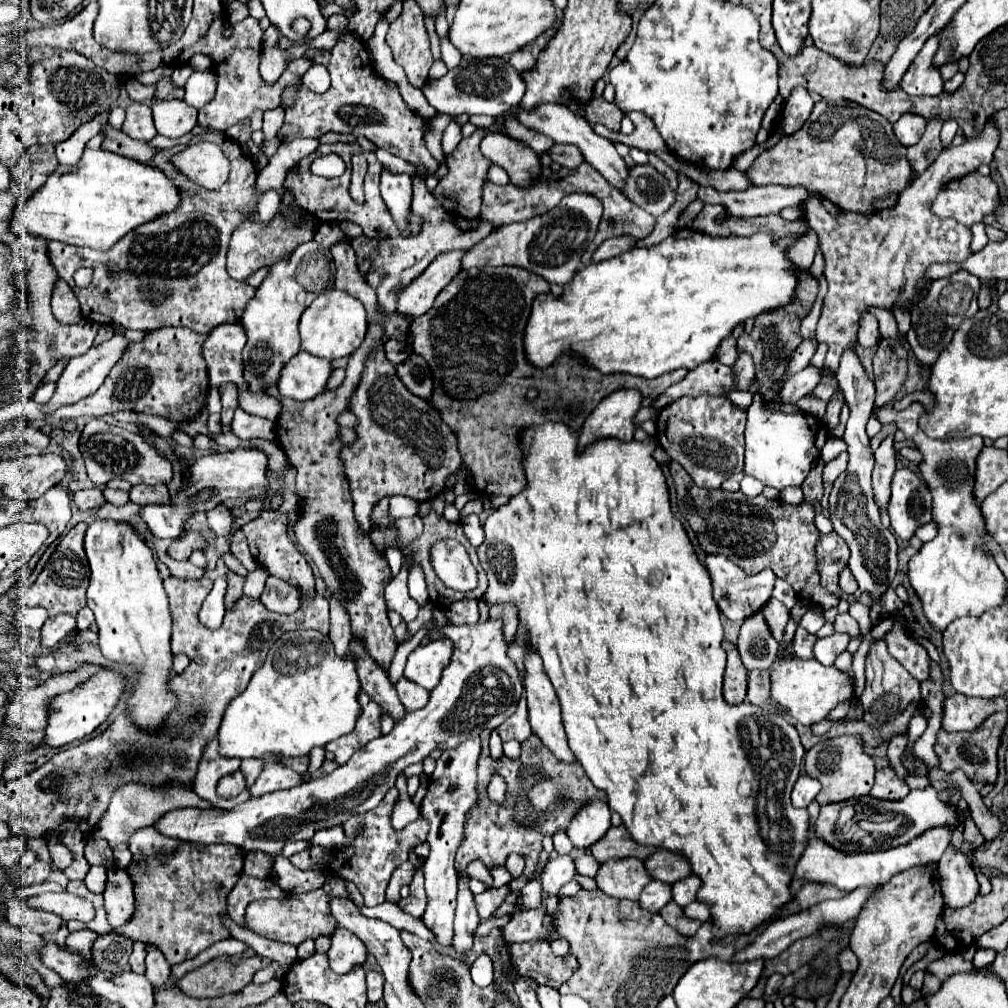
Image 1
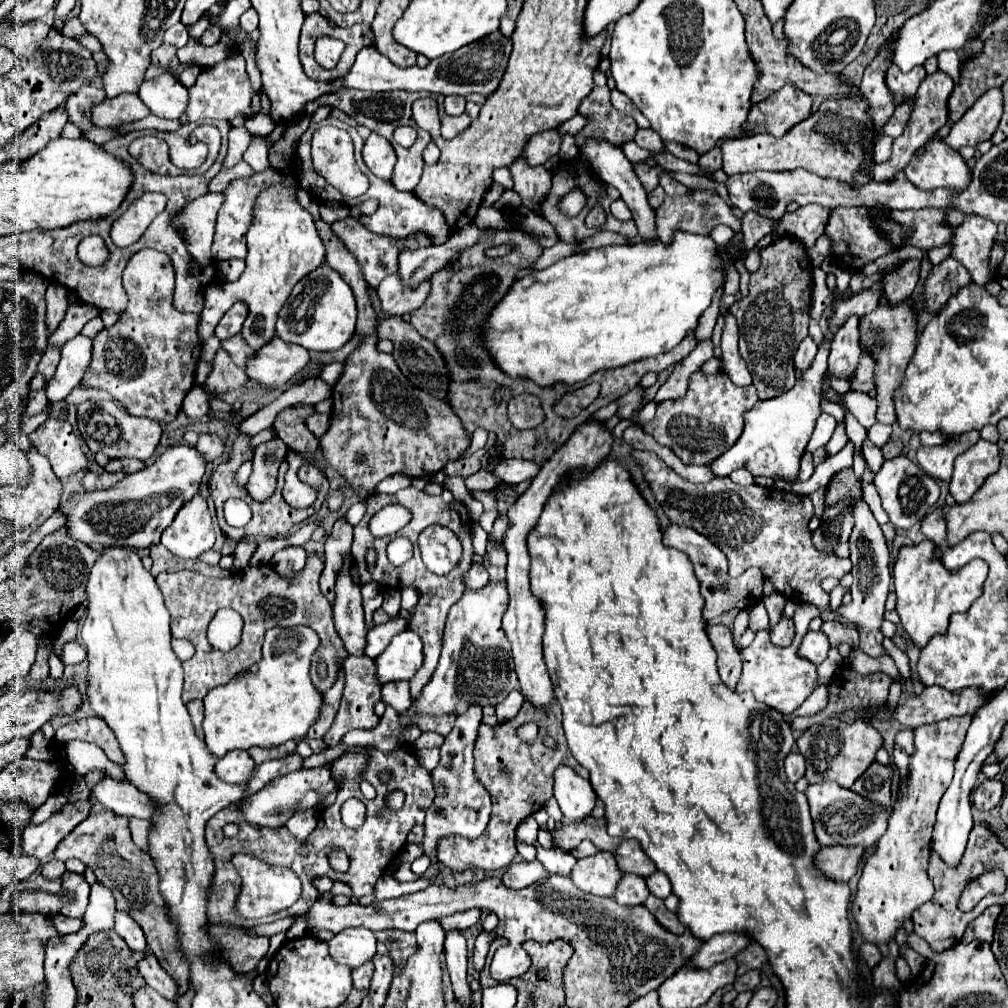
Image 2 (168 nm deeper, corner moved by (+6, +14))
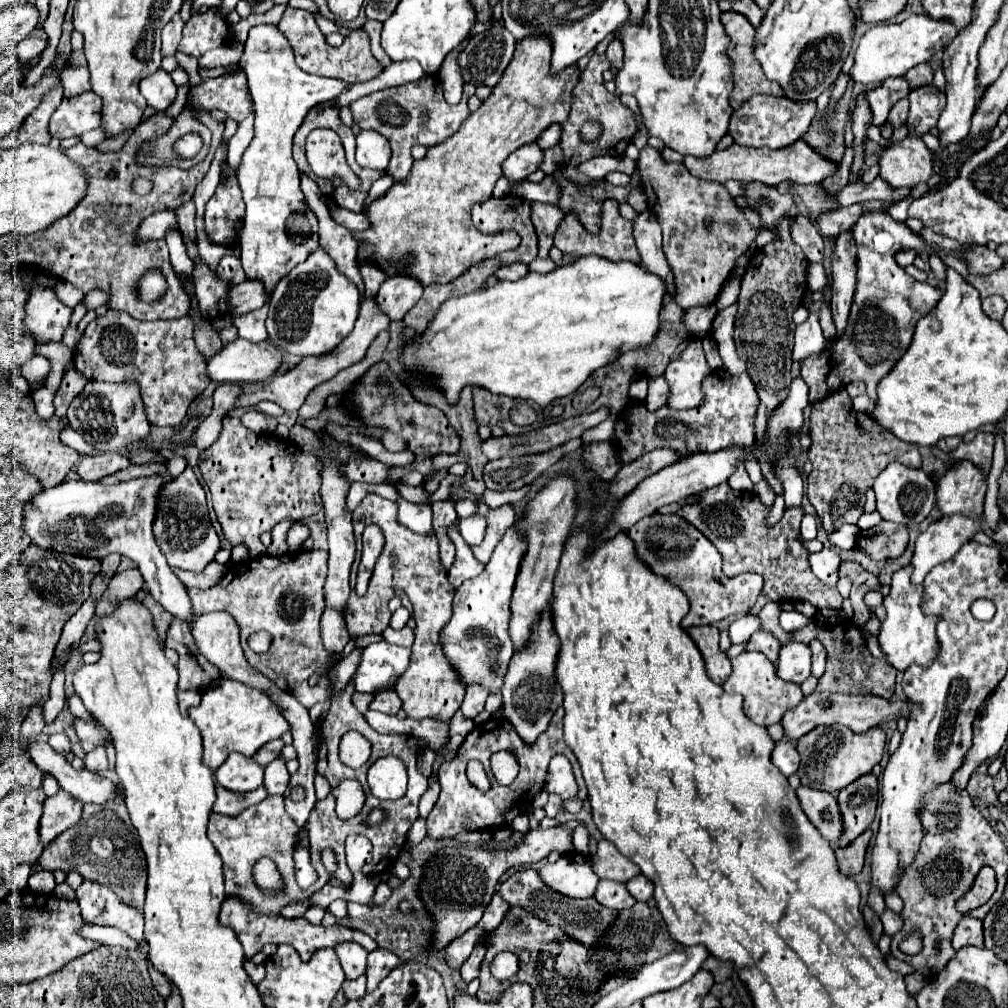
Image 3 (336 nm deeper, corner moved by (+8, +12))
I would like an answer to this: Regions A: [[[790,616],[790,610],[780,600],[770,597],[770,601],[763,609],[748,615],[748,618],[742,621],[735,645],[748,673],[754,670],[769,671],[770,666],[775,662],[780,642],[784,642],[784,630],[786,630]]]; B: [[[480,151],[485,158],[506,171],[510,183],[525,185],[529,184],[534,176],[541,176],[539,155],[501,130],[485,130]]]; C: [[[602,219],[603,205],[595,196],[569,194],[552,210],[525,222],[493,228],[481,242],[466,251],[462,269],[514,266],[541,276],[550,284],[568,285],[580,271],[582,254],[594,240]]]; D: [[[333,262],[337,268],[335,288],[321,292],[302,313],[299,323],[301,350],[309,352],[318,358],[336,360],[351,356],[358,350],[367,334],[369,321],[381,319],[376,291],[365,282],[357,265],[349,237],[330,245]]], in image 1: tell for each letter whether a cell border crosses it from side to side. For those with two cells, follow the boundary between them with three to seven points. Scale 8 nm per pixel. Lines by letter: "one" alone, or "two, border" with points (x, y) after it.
A: two, border (763, 609), (762, 612), (770, 627), (771, 635), (779, 643)
B: one
C: one
D: two, border (335, 288), (347, 291), (355, 297), (363, 305), (368, 321)

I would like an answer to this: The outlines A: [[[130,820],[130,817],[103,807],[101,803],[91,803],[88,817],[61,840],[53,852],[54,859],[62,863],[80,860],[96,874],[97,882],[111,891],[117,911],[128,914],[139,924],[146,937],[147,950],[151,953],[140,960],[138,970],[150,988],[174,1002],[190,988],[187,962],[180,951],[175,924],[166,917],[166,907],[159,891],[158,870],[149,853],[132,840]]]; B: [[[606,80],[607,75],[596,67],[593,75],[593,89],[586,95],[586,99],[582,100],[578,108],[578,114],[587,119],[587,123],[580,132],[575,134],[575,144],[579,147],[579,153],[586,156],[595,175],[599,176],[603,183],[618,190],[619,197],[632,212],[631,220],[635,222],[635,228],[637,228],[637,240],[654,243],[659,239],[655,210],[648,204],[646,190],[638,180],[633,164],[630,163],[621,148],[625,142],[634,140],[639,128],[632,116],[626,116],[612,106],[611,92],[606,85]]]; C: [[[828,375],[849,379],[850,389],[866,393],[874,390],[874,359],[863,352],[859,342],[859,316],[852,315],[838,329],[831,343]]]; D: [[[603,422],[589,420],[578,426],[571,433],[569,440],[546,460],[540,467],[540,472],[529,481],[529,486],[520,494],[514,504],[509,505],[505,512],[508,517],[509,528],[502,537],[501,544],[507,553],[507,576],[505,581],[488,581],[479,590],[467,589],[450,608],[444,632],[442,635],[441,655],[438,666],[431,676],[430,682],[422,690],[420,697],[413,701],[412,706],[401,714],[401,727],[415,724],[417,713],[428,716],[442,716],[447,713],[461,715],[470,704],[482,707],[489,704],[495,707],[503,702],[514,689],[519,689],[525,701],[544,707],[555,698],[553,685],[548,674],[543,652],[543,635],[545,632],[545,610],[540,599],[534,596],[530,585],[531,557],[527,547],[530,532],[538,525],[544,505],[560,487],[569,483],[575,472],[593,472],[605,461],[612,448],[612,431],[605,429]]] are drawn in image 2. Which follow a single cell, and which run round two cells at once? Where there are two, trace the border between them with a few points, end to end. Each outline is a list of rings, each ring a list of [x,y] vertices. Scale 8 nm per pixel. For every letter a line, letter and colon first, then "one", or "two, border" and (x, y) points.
A: two, border (151, 952), (159, 965), (174, 981), (179, 995)
B: two, border (579, 147), (591, 138), (601, 139), (620, 147)
C: two, border (862, 351), (856, 365), (849, 378)
D: two, border (506, 580), (509, 600), (500, 625), (510, 644), (510, 654), (519, 688)

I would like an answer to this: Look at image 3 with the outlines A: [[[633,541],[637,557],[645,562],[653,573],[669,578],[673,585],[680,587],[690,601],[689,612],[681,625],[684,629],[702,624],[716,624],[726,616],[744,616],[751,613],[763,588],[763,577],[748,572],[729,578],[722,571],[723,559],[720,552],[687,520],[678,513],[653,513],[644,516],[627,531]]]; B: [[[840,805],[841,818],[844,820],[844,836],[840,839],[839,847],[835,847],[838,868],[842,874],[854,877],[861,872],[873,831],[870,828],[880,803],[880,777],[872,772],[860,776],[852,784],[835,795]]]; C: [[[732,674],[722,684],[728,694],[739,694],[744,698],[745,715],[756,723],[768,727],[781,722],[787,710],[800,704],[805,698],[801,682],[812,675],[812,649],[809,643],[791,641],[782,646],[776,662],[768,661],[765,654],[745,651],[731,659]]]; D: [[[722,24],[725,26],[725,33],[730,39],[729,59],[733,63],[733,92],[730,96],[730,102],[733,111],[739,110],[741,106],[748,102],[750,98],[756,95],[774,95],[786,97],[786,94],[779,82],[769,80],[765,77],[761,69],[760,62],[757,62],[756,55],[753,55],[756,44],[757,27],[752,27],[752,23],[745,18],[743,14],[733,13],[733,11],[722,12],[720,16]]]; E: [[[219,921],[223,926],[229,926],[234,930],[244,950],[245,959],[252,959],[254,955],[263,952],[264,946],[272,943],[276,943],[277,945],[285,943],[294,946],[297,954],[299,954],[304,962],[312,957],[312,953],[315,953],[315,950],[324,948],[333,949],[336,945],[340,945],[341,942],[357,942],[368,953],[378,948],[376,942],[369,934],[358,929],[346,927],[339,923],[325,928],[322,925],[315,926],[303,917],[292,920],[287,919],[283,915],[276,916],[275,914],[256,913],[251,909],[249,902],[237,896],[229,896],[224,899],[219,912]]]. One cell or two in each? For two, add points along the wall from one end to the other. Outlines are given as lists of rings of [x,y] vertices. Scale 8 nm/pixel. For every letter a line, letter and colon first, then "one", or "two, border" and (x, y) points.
A: one
B: two, border (869, 829), (865, 829), (850, 843), (839, 847)
C: two, border (775, 662), (776, 674), (778, 676), (800, 685)
D: one
E: one

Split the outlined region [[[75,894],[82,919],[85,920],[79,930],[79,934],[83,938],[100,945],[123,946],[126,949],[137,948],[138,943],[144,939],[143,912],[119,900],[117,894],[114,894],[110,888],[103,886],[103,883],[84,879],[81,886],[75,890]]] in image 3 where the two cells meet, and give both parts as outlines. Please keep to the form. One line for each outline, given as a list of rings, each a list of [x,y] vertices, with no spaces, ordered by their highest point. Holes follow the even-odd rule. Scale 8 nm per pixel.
[[[84,879],[75,894],[85,923],[117,928],[136,943],[144,939],[143,912],[119,900],[117,894],[103,883]]]
[[[92,923],[82,924],[79,934],[83,938],[92,940],[100,945],[123,946],[126,949],[135,949],[138,943],[125,932],[113,927],[92,925]]]

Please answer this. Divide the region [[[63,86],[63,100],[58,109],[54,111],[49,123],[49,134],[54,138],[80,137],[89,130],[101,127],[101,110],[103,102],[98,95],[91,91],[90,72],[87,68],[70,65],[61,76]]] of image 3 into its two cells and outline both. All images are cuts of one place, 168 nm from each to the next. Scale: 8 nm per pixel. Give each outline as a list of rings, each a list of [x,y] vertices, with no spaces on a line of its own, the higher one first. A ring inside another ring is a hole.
[[[70,65],[61,76],[61,85],[63,86],[63,98],[73,98],[84,92],[91,91],[90,72],[87,68]]]
[[[94,91],[70,99],[63,98],[50,119],[49,134],[60,139],[80,137],[89,130],[101,127],[101,110],[103,102]]]

